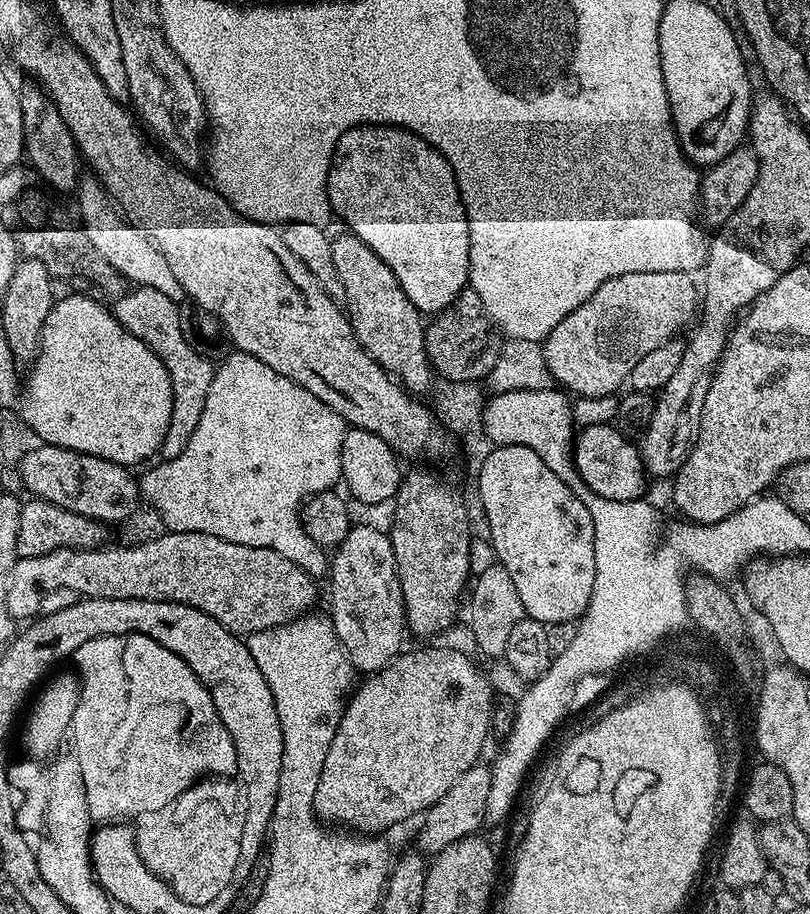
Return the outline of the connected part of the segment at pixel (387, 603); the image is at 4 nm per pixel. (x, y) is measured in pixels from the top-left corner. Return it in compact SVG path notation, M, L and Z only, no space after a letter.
M358 523L352 526L345 538L338 547L335 549L334 555L330 560L330 581L332 580L332 609L330 615L332 618L332 625L340 639L340 645L344 647L344 652L348 655L349 662L352 663L353 669L357 673L364 672L363 674L375 674L380 672L391 660L395 660L402 651L404 636L406 637L406 621L404 619L404 595L400 589L400 579L396 573L396 559L394 558L394 550L392 549L392 537L387 531L379 532L376 528L371 528L368 524Z

